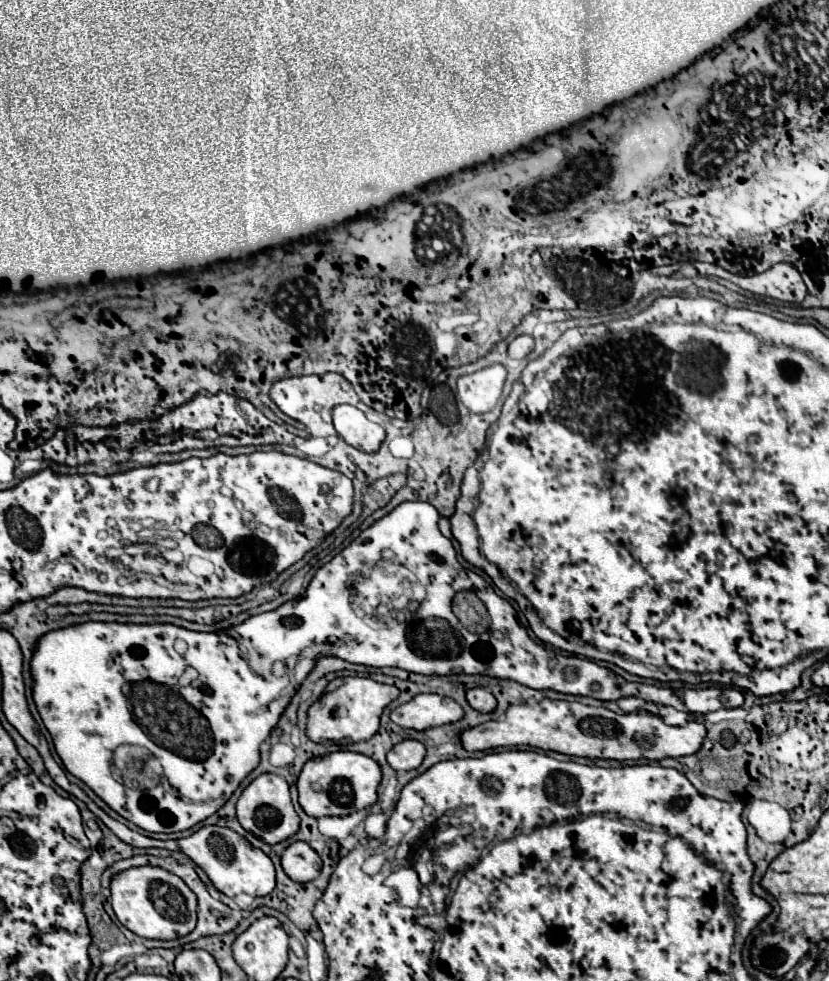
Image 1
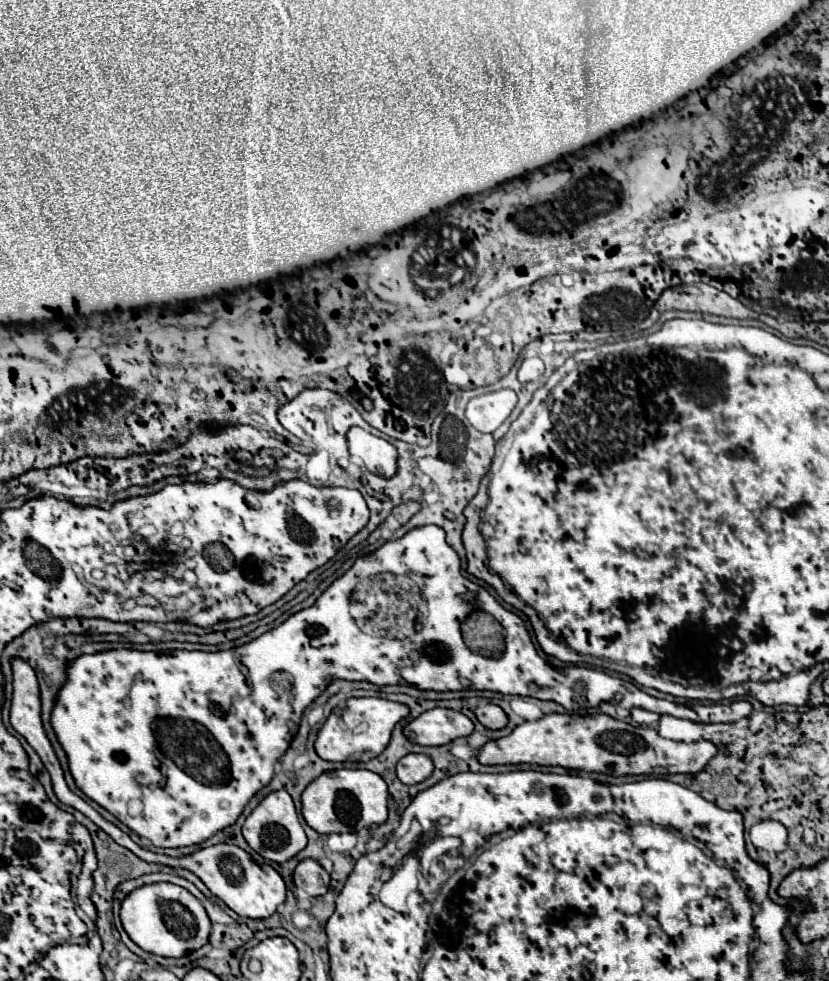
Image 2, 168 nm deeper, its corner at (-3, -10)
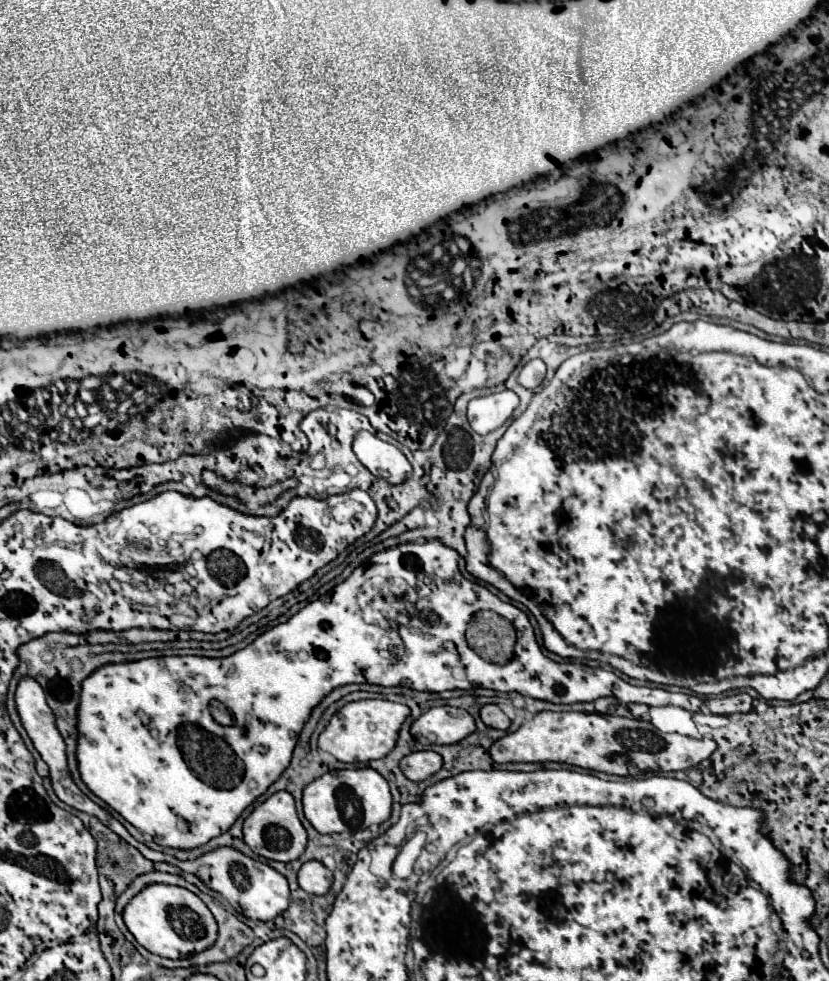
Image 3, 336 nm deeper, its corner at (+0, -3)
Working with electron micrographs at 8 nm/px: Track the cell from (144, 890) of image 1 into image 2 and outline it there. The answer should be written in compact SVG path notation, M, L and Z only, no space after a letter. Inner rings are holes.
M151 883L135 889L121 903L119 917L133 943L137 943L143 951L163 957L183 957L203 947L211 931L205 907L187 889L173 883Z

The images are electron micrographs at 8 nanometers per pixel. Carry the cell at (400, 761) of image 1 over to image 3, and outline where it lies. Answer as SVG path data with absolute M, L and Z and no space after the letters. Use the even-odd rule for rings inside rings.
M432 750L412 752L406 758L402 758L400 768L402 768L406 778L420 782L420 780L426 780L428 776L436 774L442 768L442 756L432 752Z

